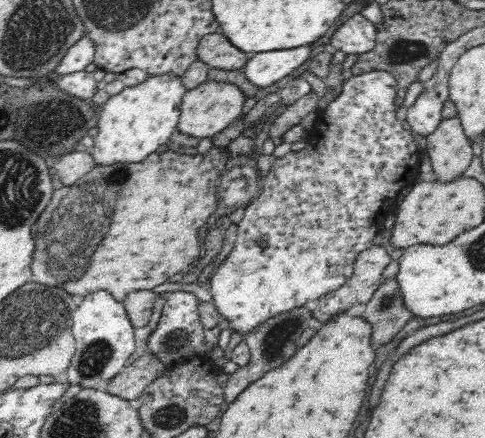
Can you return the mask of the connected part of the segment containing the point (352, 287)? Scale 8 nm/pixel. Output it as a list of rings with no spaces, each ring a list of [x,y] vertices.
[[[379,245],[359,253],[353,275],[341,288],[318,298],[310,306],[311,315],[325,324],[355,304],[367,304],[378,289],[383,270],[391,262],[389,254]]]

